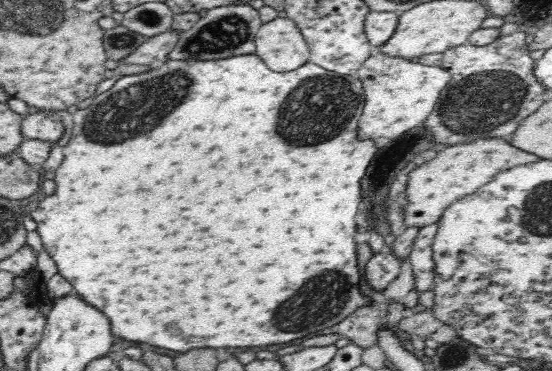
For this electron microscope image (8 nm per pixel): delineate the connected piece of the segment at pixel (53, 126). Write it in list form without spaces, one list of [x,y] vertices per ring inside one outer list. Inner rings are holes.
[[[40,110],[23,117],[23,136],[28,139],[57,142],[64,133],[61,119],[53,111]]]

